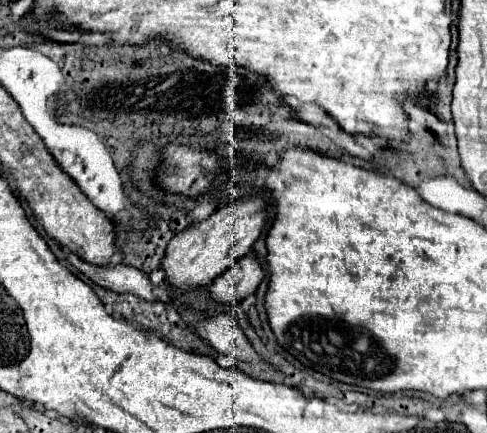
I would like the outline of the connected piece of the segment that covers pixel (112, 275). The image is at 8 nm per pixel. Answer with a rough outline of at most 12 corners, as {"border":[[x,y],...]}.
{"border":[[70,255],[82,275],[114,293],[156,301],[148,275],[120,265],[90,265]]}

